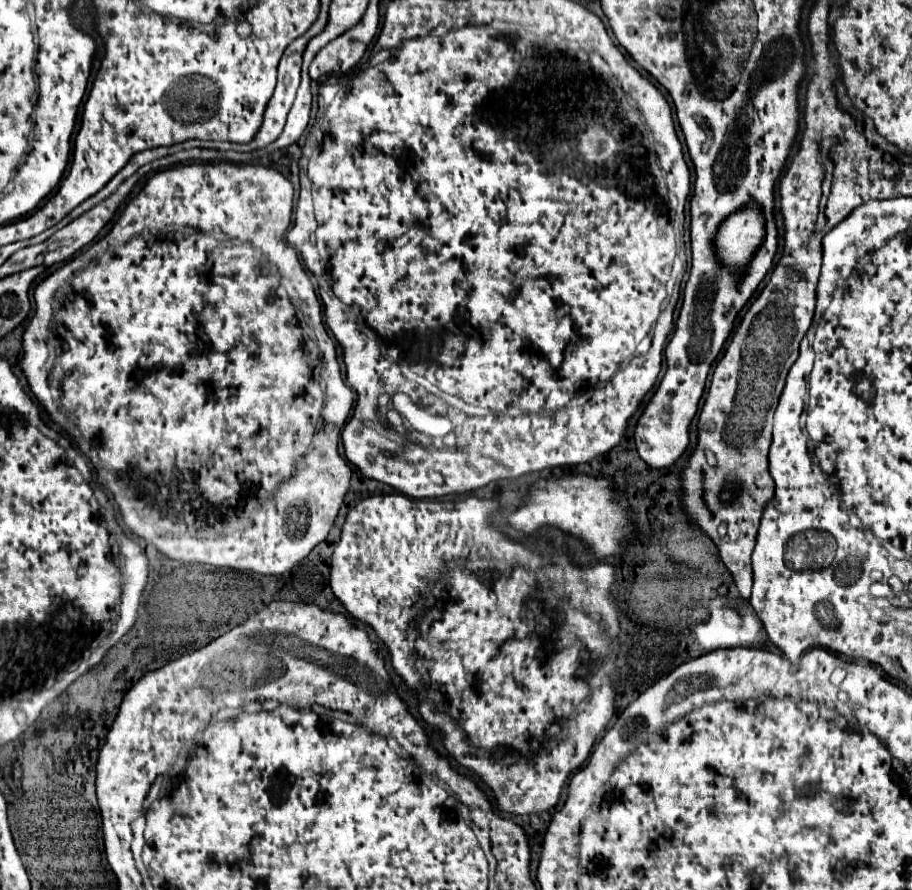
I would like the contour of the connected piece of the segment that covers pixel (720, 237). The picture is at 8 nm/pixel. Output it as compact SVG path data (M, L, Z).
M758 207L738 211L724 221L716 235L716 253L730 269L742 269L764 239L764 219Z

